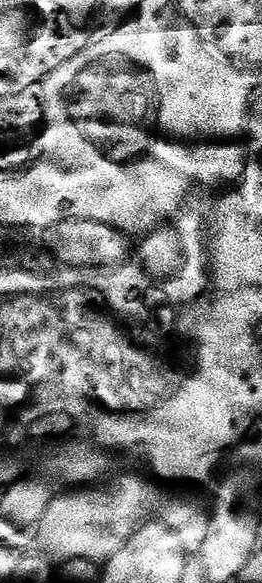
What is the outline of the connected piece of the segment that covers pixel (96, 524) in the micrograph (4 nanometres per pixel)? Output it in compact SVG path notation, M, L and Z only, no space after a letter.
M128 474L125 478L105 481L91 488L57 493L34 530L40 541L39 553L53 564L63 564L75 558L103 564L141 526L157 518L178 536L185 554L199 555L202 544L206 541L206 532L210 532L209 507L203 506L196 498L175 498L172 494L163 494L159 485L144 478Z

